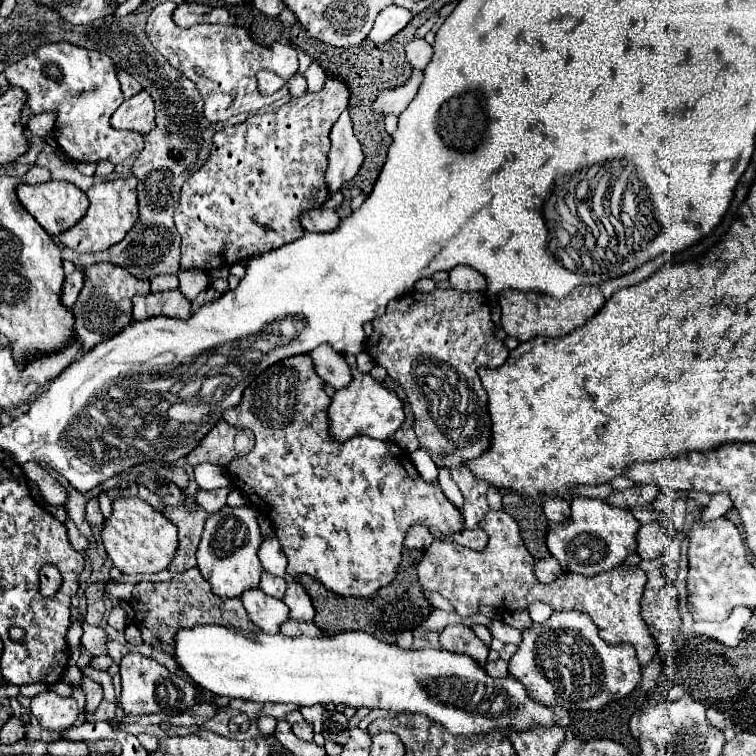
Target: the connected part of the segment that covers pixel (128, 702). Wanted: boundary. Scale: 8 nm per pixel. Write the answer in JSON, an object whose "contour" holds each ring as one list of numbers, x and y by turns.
{"contour":[[129,653,121,661,121,701,119,705,123,707,125,713,129,715,149,715,149,713,165,713,165,715,179,715,193,705,199,703,201,689,187,679,179,675,171,675,163,665,157,661,143,657,139,653]]}

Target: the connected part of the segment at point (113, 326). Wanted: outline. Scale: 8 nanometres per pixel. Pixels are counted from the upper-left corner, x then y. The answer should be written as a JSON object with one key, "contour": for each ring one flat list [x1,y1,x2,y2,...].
{"contour":[[97,263,93,267,83,269,83,275,85,275,85,283,73,307,73,317,75,317,75,333,83,349,89,351,97,343,117,335,123,327,127,327,133,321,131,299,135,295,145,295,149,291,149,281,129,275,129,271,113,263]]}

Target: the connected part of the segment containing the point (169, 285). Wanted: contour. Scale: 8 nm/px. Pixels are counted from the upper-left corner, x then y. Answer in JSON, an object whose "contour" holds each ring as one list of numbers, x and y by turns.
{"contour":[[155,275,151,279,151,291,167,291,167,289,177,289,177,275]]}

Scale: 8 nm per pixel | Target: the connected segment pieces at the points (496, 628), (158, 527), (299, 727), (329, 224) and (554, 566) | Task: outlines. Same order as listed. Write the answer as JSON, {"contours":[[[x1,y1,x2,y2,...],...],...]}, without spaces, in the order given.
{"contours":[[[493,619,489,629,491,629,491,635,503,643,513,643,513,645,521,643,521,631,507,625,503,619]],[[115,499,113,513,103,523,103,545,113,565,131,573,159,573,167,569,179,547,177,527,165,519,161,511,155,511,149,503,141,499]],[[305,721,295,723,295,725,293,725,293,733,295,733,299,739,303,739,303,741,313,741,313,729,311,729,311,725,305,723]],[[319,207,313,211,305,211,301,215,301,225,305,231,313,231,313,233,329,233,333,229,337,229,341,223,341,217,327,207]],[[547,557,547,559,541,559,541,561,535,563,533,573,535,573,537,581,541,581,541,583,551,583,551,581,555,581,557,577,563,575,563,569,561,569,561,565,557,563,555,557]]]}

